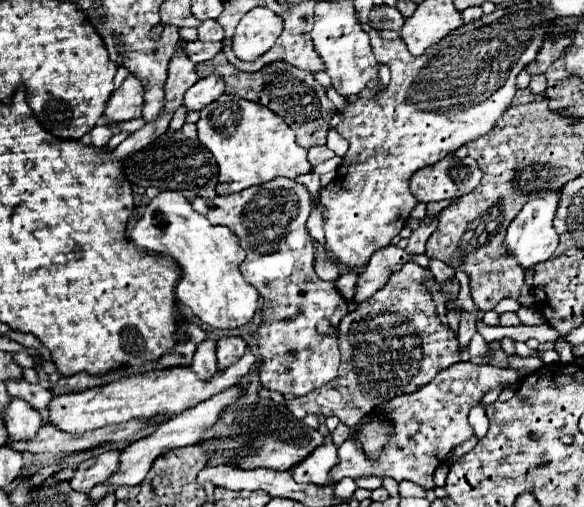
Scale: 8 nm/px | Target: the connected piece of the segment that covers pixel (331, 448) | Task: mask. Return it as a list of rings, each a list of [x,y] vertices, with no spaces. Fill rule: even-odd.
[[[331,434],[325,436],[323,444],[317,446],[305,460],[295,464],[289,472],[295,482],[311,482],[311,484],[331,484],[329,470],[337,464],[337,446],[331,440]]]

